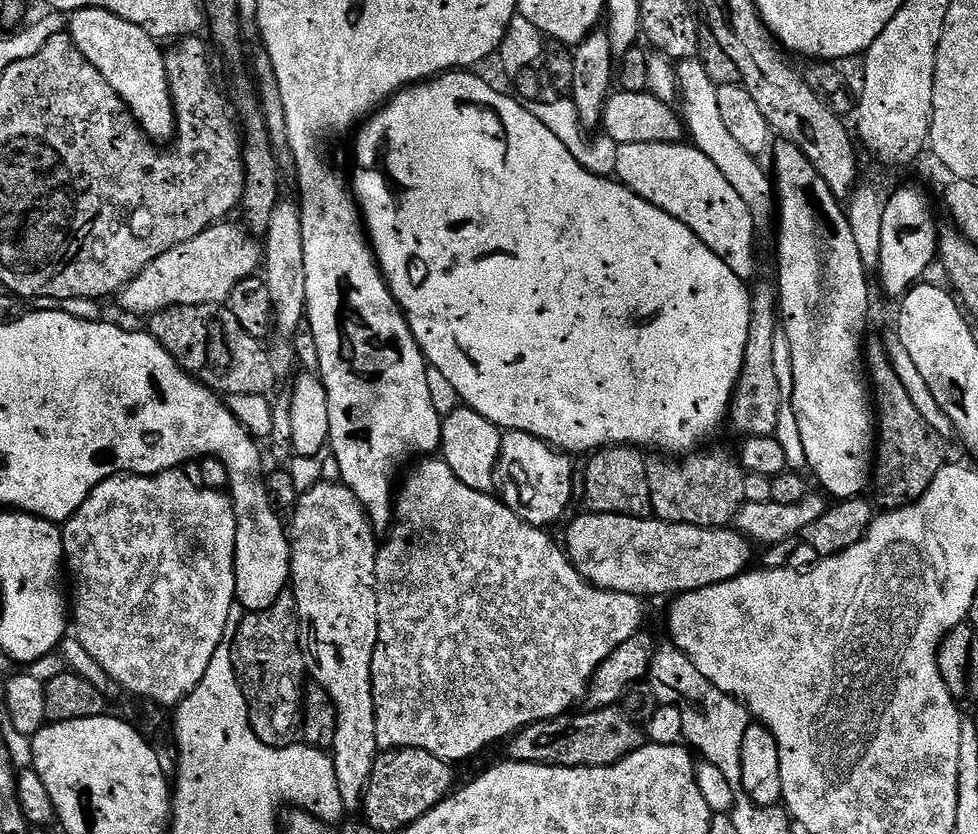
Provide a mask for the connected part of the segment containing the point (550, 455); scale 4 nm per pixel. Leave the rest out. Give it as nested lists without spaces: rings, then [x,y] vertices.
[[[505,431],[503,437],[500,462],[496,469],[499,499],[526,523],[535,528],[547,529],[548,524],[563,518],[572,500],[573,457],[553,448],[548,441],[539,440],[525,432]]]

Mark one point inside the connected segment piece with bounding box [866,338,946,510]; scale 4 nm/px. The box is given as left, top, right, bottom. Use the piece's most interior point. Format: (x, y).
(909, 453)

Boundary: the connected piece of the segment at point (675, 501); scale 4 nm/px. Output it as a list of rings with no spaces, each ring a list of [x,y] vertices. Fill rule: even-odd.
[[[703,452],[685,457],[683,463],[678,458],[664,454],[652,454],[646,458],[647,482],[650,485],[651,508],[653,515],[668,524],[696,525],[703,528],[719,528],[731,525],[737,513],[744,507],[745,471],[732,457],[716,452]]]

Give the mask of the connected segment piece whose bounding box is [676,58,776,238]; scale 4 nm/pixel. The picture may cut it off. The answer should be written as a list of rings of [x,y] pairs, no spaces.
[[[698,58],[679,61],[676,66],[676,78],[680,103],[682,102],[680,110],[685,127],[687,131],[688,128],[690,130],[691,141],[714,162],[714,166],[725,175],[726,182],[741,195],[742,202],[747,204],[751,217],[754,218],[757,235],[764,238],[771,226],[773,229],[776,212],[775,187],[769,173],[767,176],[760,164],[762,162],[743,149],[727,129],[726,122],[719,113],[718,87],[711,81],[703,61]]]

